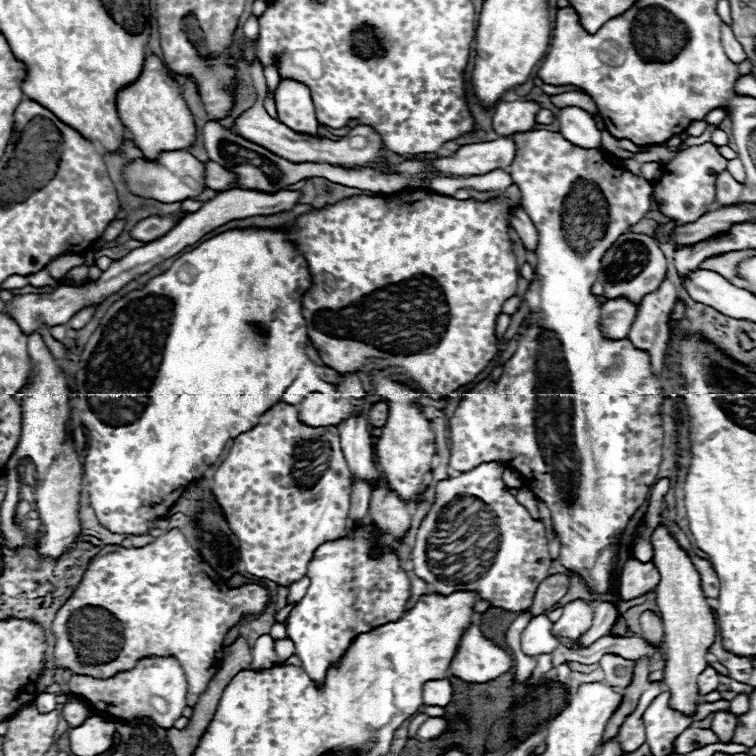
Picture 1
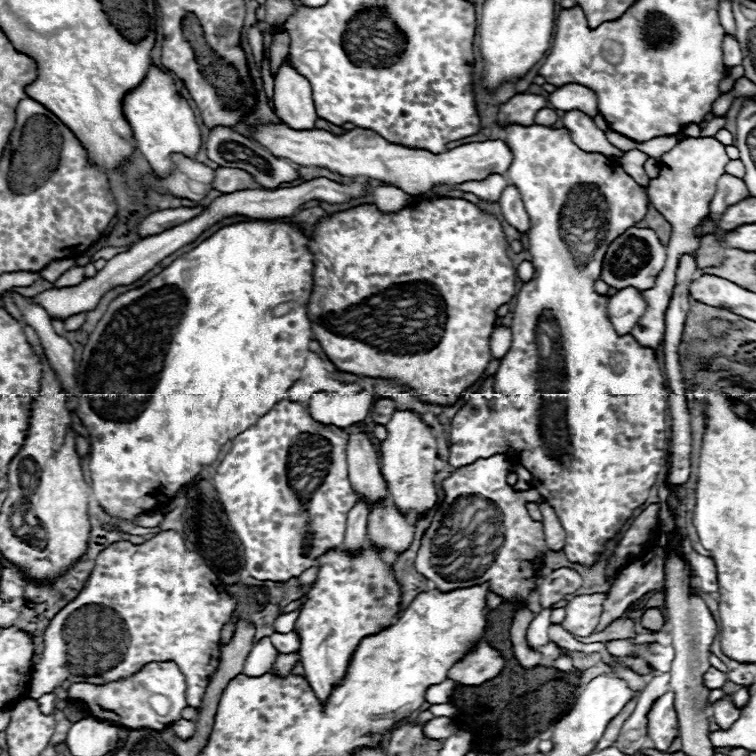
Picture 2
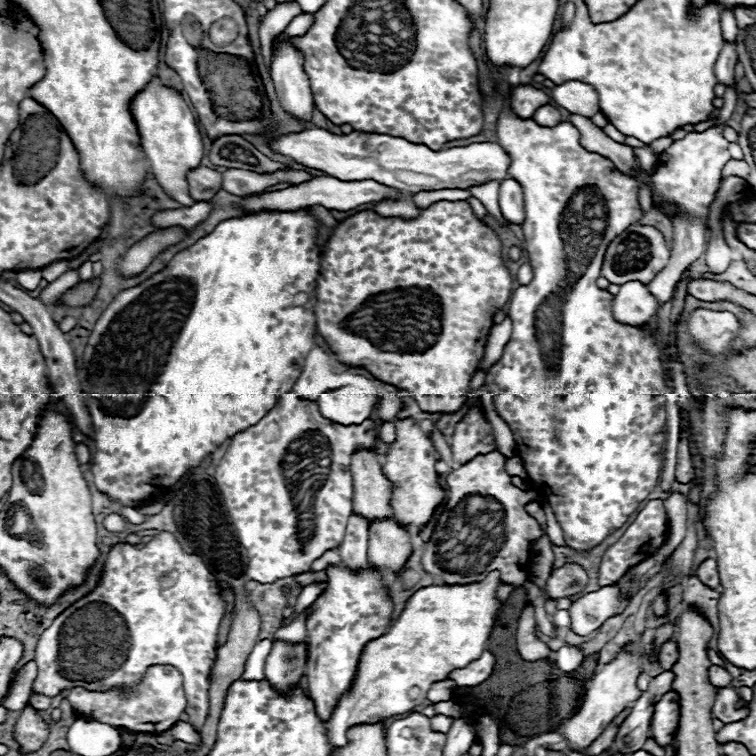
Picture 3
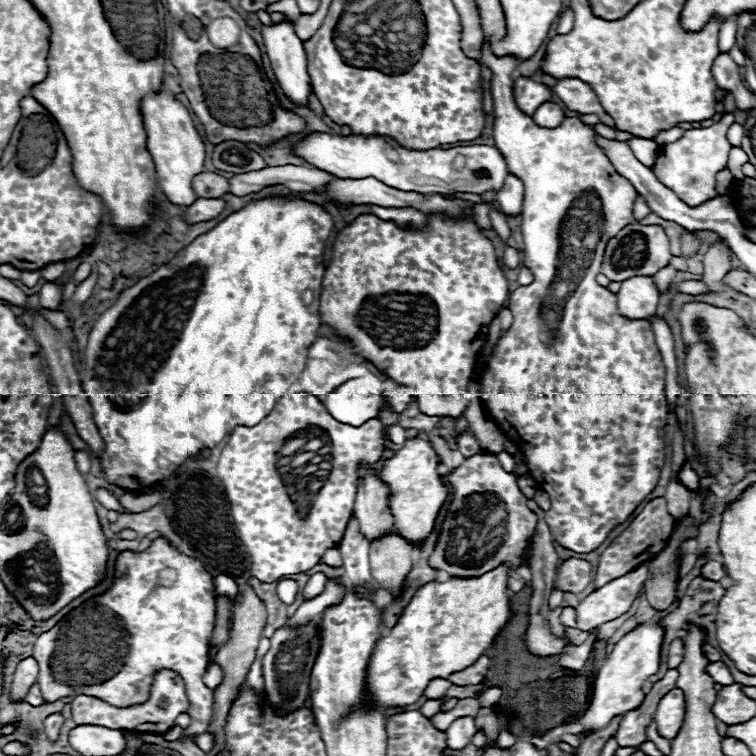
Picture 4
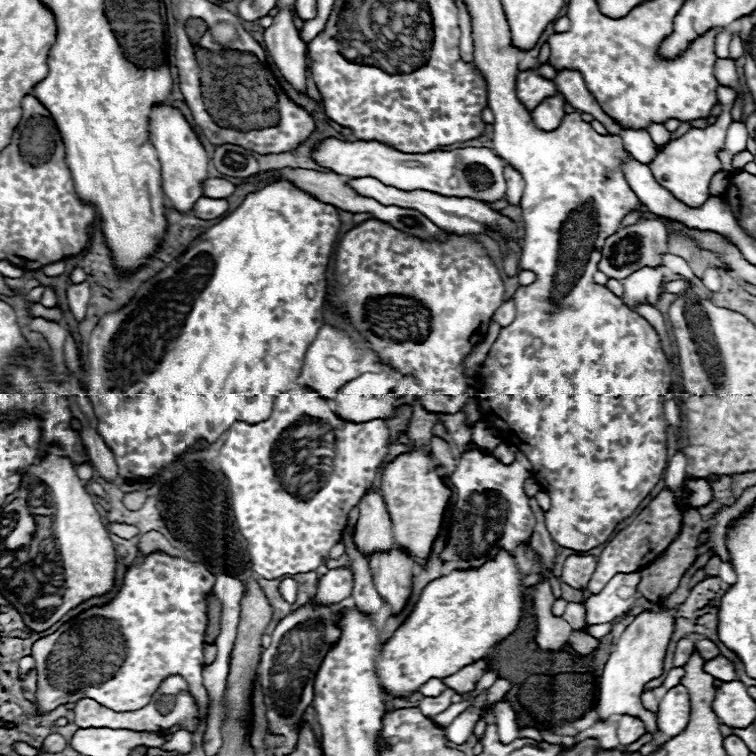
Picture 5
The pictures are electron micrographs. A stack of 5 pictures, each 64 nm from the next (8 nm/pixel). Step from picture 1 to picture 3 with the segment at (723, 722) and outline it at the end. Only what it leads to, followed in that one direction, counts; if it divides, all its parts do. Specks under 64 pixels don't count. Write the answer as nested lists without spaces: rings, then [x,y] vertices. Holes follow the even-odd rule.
[[[720,688],[714,700],[714,706],[712,706],[712,716],[722,720],[724,724],[742,720],[744,716],[748,716],[748,710],[738,708],[736,704],[748,704],[748,702],[742,702],[742,698],[738,696],[734,688]]]

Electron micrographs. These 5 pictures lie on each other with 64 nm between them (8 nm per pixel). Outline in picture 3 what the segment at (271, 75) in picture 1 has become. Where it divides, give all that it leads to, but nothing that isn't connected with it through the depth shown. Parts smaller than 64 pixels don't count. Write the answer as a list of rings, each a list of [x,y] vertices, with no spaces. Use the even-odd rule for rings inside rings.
[[[312,14],[296,16],[296,18],[288,24],[286,34],[288,34],[288,36],[304,36],[304,34],[310,30],[312,24],[314,24],[314,16],[312,16]]]

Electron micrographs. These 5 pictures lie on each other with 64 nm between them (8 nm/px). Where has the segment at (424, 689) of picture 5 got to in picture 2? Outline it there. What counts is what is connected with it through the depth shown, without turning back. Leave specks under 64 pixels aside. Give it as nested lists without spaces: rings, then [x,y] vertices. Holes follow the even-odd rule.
[[[444,680],[440,684],[432,684],[428,690],[426,690],[426,702],[430,704],[444,704],[444,702],[450,702],[452,698],[452,692],[454,692],[454,686],[456,682],[454,680]]]

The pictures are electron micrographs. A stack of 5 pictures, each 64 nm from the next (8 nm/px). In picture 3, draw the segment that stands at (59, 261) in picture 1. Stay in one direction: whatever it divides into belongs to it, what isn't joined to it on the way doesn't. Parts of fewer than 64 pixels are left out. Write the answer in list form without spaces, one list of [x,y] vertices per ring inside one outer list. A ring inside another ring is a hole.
[[[60,260],[56,264],[48,264],[48,268],[42,268],[42,278],[48,280],[48,282],[54,282],[58,276],[62,276],[64,272],[68,270],[68,262],[66,260]]]

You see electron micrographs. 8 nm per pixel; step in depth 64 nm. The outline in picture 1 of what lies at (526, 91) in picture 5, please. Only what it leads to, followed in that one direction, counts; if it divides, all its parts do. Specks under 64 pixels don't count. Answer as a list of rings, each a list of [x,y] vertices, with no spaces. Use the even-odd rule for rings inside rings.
[[[514,100],[514,102],[500,102],[496,106],[492,128],[500,136],[510,136],[512,132],[526,132],[534,128],[536,112],[540,104],[534,100]]]

